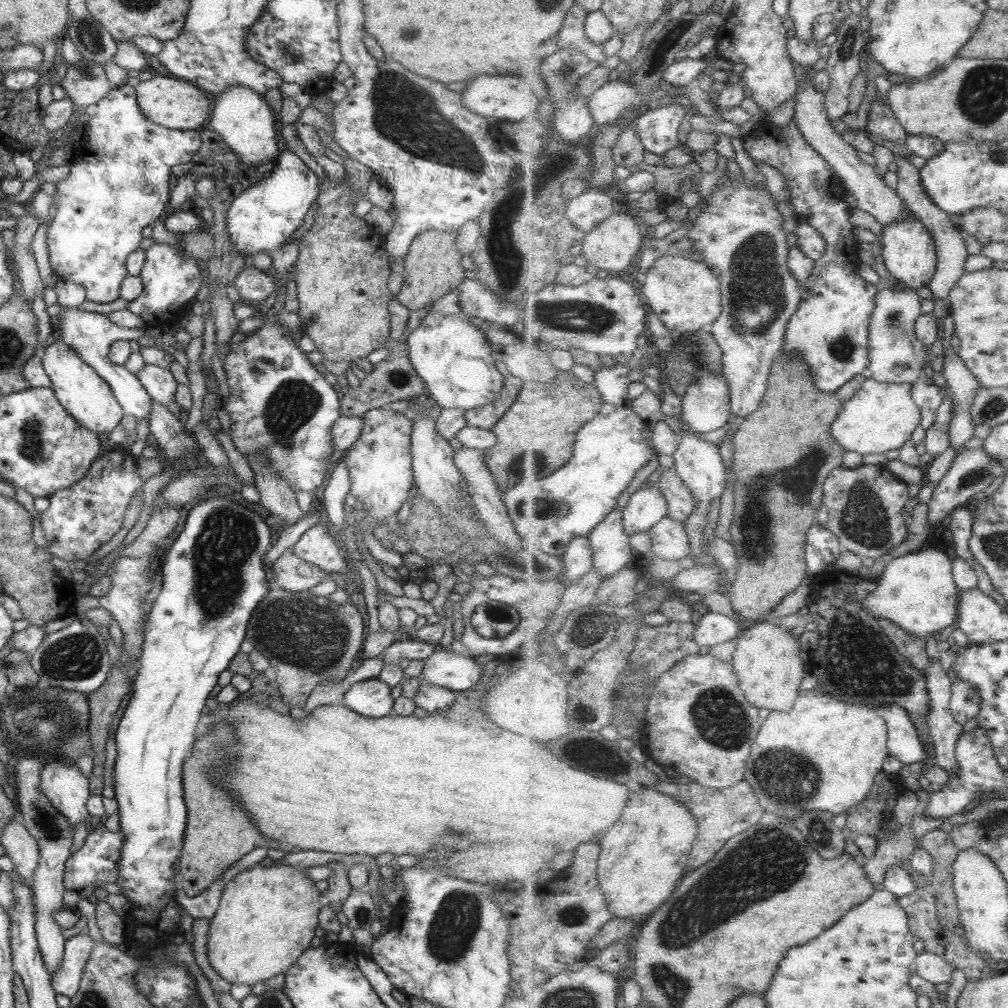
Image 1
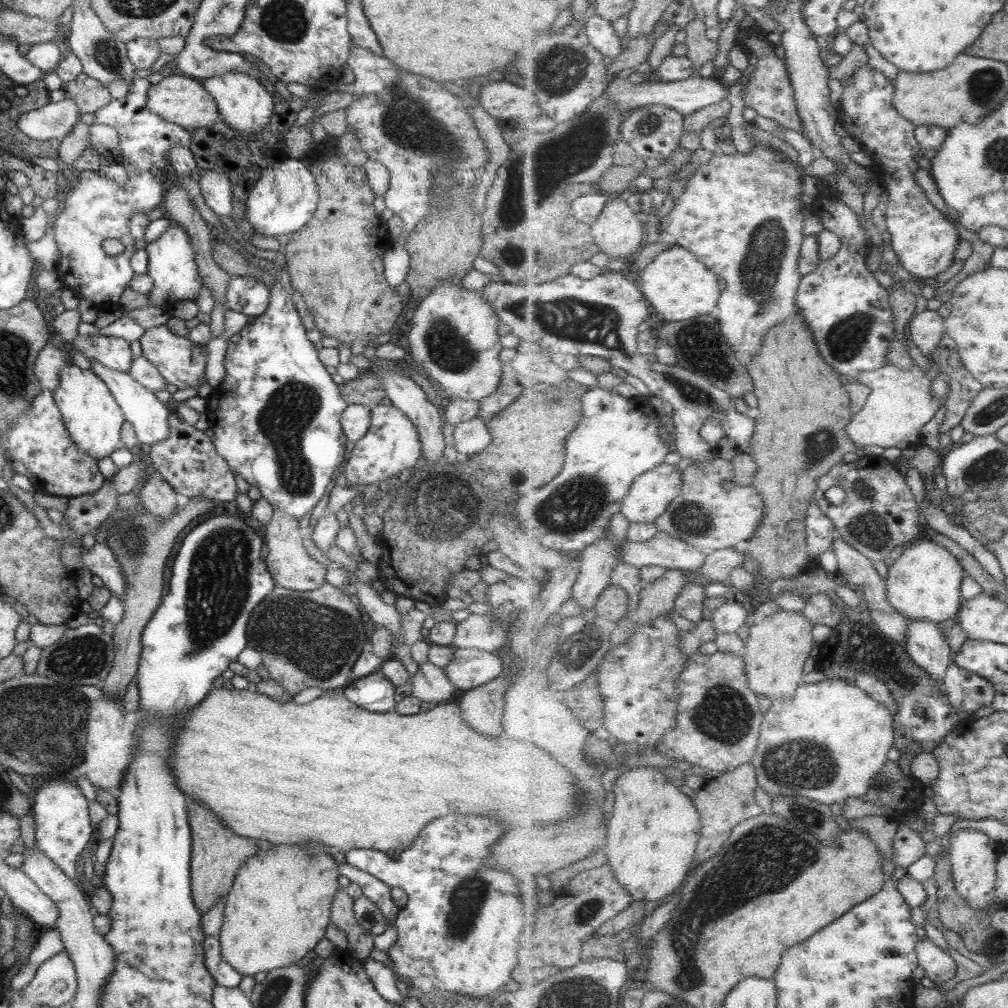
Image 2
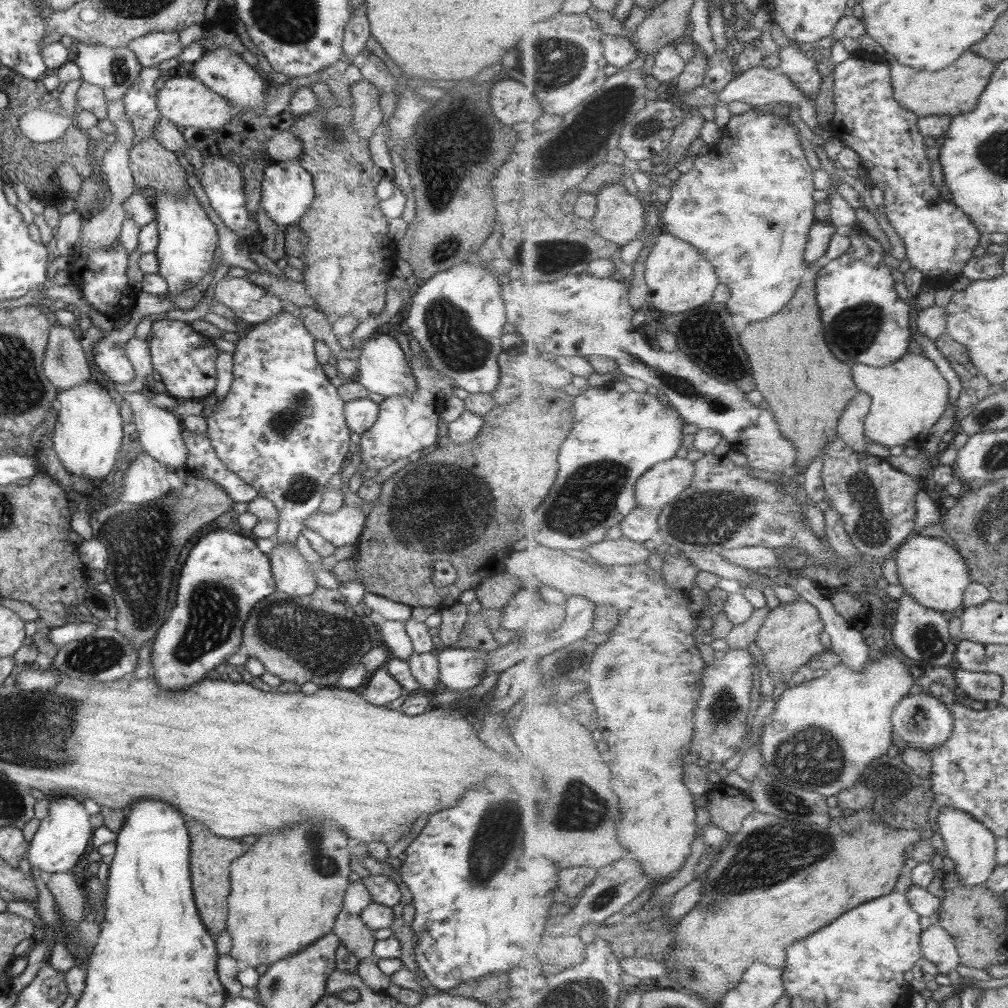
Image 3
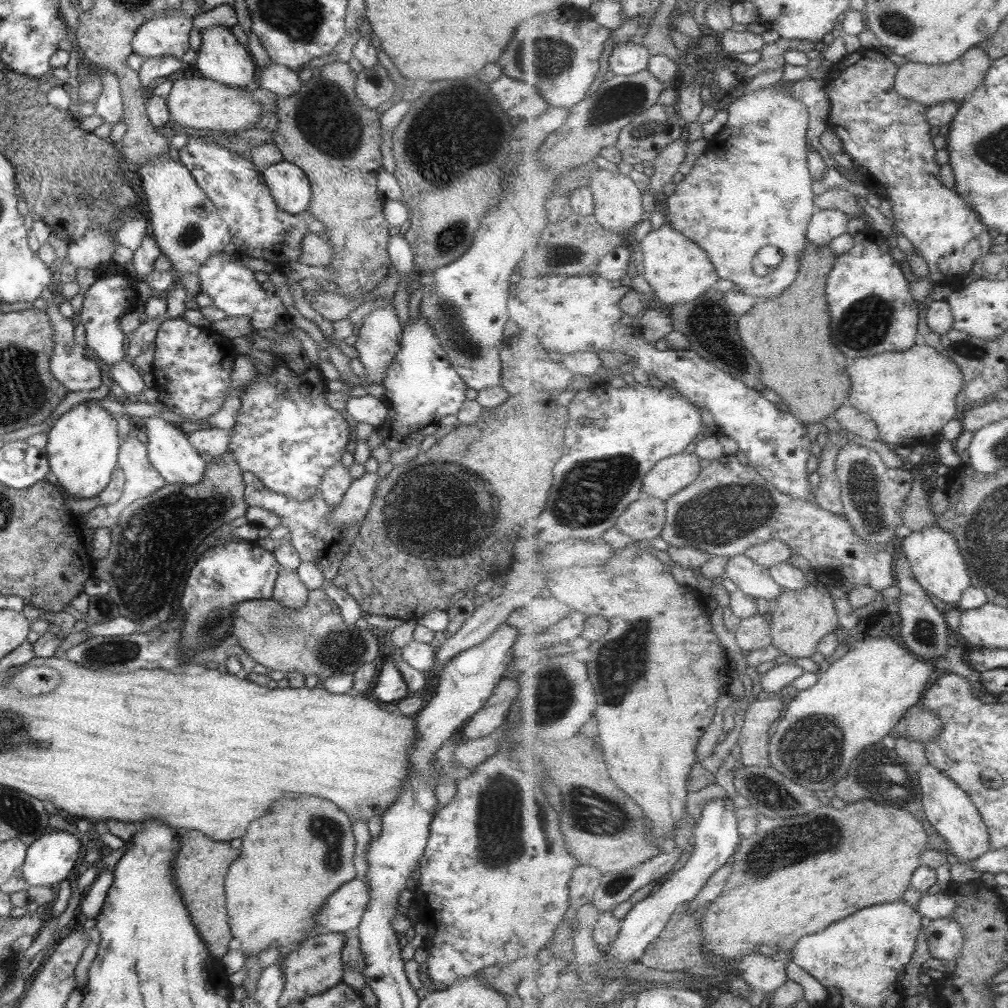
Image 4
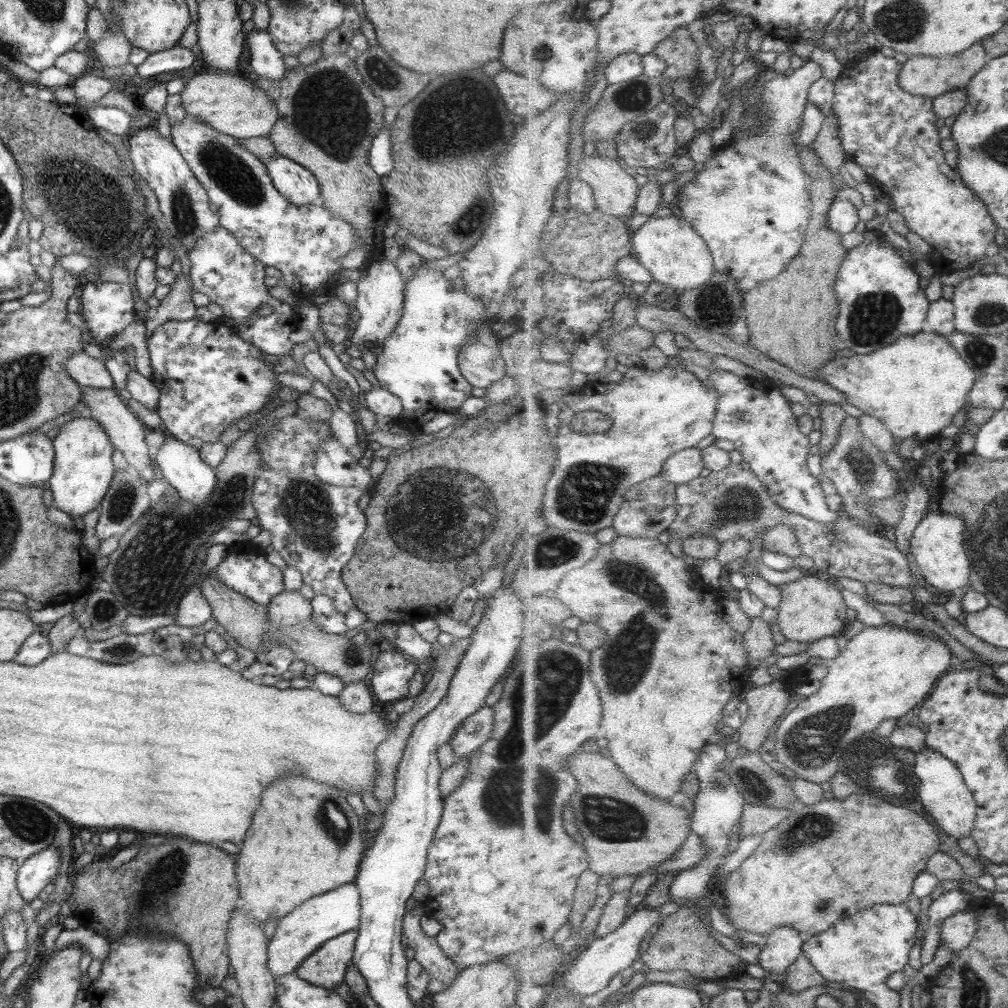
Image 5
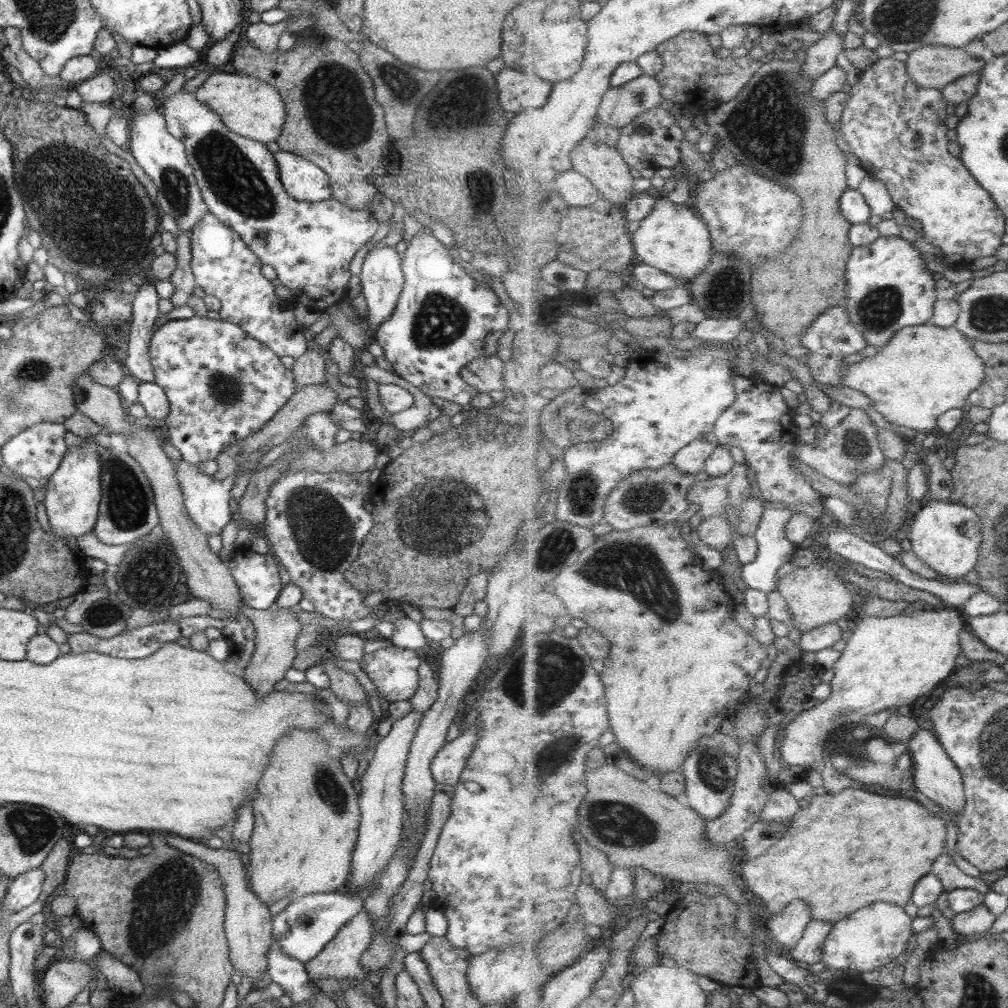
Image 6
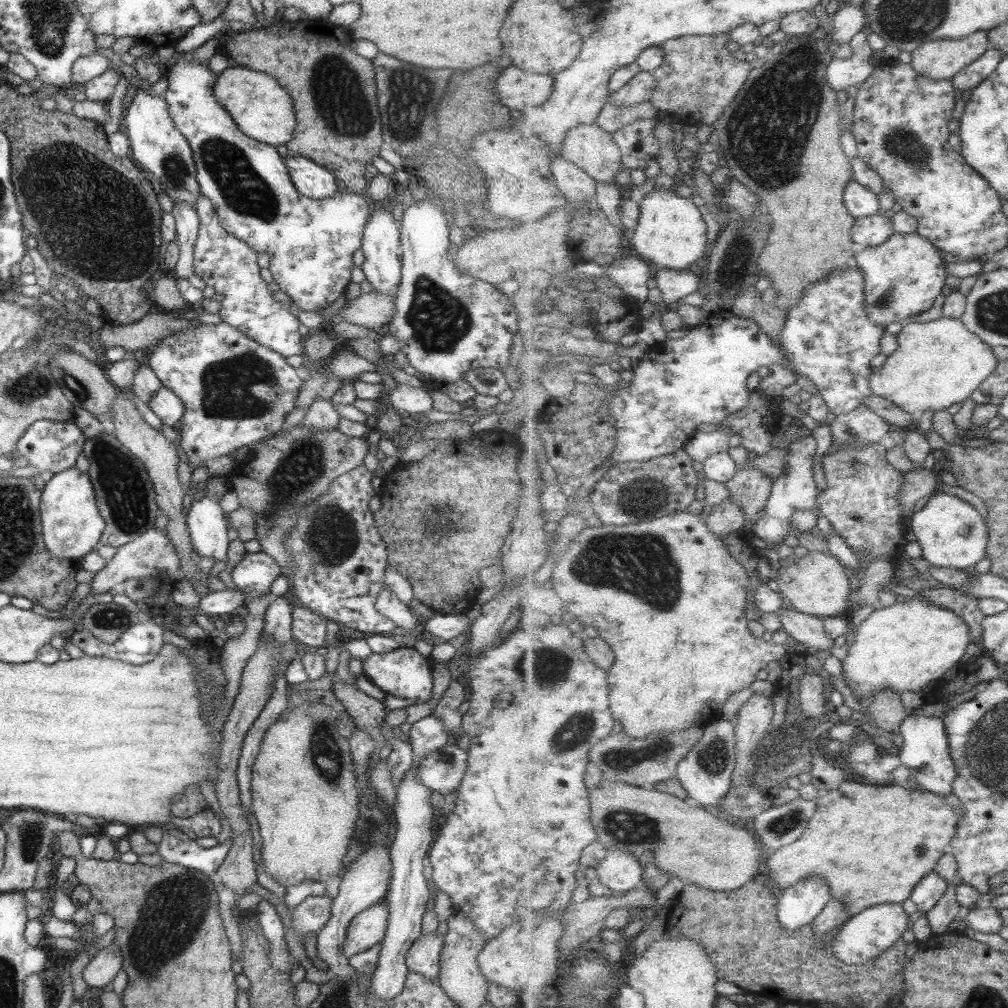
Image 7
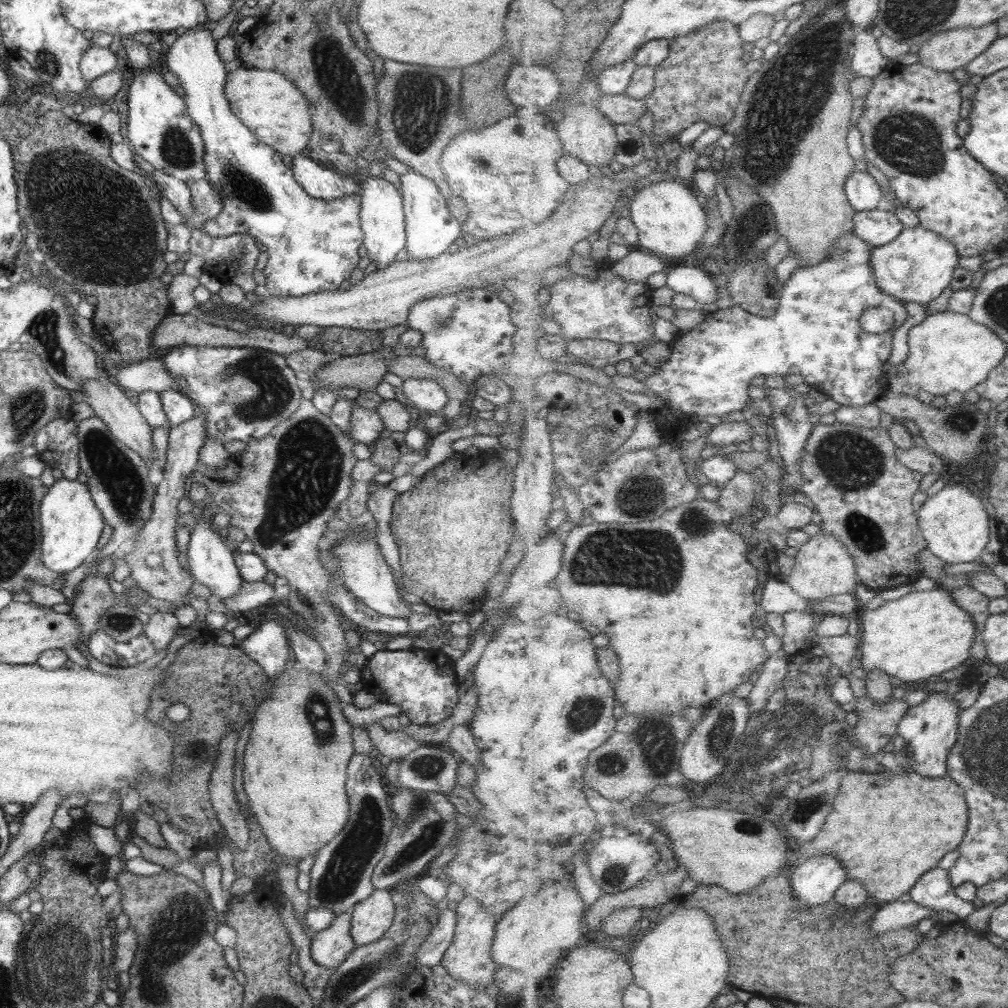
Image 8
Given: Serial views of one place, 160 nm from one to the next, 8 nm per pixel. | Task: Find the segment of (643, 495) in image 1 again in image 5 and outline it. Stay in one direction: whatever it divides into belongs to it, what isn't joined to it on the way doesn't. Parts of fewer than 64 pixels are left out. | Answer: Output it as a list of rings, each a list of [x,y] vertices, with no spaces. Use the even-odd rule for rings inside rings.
[[[685,448],[667,459],[661,475],[677,485],[685,484],[701,476],[705,467],[707,466],[701,449]]]

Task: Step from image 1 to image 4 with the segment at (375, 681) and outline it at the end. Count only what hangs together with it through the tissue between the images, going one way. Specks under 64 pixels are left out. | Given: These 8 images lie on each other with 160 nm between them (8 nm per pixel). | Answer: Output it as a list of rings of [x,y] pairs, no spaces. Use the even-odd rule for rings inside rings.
[[[392,662],[383,663],[377,672],[379,675],[371,690],[371,697],[375,698],[375,702],[380,705],[393,704],[406,698],[406,685]]]

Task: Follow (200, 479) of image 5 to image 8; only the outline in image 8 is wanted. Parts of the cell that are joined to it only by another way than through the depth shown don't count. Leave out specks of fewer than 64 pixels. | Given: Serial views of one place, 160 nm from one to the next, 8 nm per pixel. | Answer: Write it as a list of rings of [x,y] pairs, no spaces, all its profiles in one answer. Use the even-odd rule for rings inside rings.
[[[197,513],[187,544],[187,567],[193,582],[206,586],[221,601],[235,596],[243,582],[233,562],[233,550],[234,547],[227,544],[225,538],[217,533],[215,526],[211,525],[211,519]]]

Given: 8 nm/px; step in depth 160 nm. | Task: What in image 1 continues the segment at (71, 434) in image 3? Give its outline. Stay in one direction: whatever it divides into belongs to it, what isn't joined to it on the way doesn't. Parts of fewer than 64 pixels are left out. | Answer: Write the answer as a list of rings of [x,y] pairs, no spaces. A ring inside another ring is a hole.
[[[54,337],[47,342],[45,352],[40,356],[43,372],[50,380],[50,387],[58,403],[81,427],[88,428],[97,436],[109,434],[121,420],[124,413],[108,384],[63,341]]]

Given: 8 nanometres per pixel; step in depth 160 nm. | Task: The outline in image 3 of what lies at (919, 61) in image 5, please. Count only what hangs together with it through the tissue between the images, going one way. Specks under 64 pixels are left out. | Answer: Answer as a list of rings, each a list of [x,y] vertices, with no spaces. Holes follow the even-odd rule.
[[[971,50],[965,51],[951,67],[936,72],[913,69],[895,59],[890,59],[890,62],[895,99],[903,107],[917,113],[919,118],[933,115],[949,115],[955,118],[975,110],[987,85],[991,83],[995,70],[994,62]]]

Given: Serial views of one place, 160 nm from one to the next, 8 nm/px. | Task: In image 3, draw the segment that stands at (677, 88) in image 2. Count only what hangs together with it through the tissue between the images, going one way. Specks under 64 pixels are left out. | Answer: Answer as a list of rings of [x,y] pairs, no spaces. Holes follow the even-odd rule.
[[[763,65],[761,67],[746,70],[745,73],[735,78],[732,82],[729,82],[728,87],[725,88],[725,90],[721,90],[721,92],[711,92],[709,88],[705,88],[703,85],[699,86],[699,88],[695,88],[695,90],[689,92],[689,94],[680,94],[680,101],[687,109],[697,108],[699,106],[711,107],[711,109],[714,109],[719,103],[727,103],[728,105],[730,102],[735,101],[745,102],[755,108],[760,105],[775,104],[779,102],[797,104],[797,112],[800,115],[801,120],[803,120],[816,135],[825,139],[825,142],[832,138],[829,128],[827,130],[821,130],[821,128],[819,128],[815,101],[813,101],[813,99],[807,99],[805,93],[803,93],[799,87],[795,86],[795,83],[778,69],[764,68]]]

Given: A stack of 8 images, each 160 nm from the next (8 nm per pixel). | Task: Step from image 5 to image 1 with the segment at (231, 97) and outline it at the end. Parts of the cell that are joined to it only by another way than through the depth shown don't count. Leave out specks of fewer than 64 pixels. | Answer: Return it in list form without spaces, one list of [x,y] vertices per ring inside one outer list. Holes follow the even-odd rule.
[[[155,76],[139,82],[136,88],[139,111],[145,119],[170,130],[196,131],[211,112],[211,99],[197,88],[178,79]]]

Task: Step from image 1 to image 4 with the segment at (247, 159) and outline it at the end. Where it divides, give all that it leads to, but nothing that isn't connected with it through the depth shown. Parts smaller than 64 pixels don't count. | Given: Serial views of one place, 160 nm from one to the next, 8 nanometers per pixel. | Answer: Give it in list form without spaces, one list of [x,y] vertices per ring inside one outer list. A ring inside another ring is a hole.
[[[216,25],[201,32],[201,45],[196,51],[195,67],[201,77],[227,87],[246,89],[255,80],[255,66],[248,51],[238,44],[229,27]]]

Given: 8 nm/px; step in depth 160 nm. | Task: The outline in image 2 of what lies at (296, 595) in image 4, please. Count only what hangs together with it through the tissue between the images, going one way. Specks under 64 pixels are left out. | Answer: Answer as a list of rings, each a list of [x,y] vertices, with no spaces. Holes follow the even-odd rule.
[[[273,509],[272,516],[264,527],[263,540],[268,549],[264,562],[275,586],[295,591],[311,591],[326,583],[325,567],[312,560],[301,543],[303,532],[299,528],[299,519]]]

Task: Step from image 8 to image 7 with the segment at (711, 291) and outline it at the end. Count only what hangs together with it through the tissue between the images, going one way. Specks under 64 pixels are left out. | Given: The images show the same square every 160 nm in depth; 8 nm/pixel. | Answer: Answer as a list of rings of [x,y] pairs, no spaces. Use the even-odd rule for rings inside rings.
[[[656,268],[653,276],[657,288],[662,292],[665,304],[676,302],[679,298],[697,292],[702,286],[701,272],[692,270],[673,270]]]

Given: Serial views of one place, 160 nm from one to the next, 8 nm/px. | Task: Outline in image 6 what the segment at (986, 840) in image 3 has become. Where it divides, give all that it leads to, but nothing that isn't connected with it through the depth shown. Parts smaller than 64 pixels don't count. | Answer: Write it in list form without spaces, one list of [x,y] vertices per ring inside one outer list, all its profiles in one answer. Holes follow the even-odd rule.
[[[919,729],[910,740],[908,749],[908,758],[913,766],[909,776],[914,786],[938,806],[953,810],[955,816],[962,814],[967,802],[963,773],[959,770],[958,764],[951,760],[946,748],[943,748],[934,729]]]

